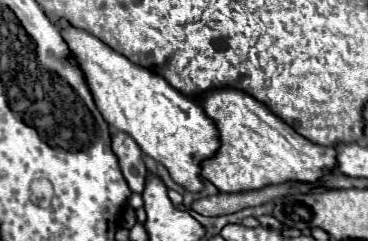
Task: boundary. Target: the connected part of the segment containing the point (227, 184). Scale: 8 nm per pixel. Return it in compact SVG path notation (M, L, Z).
M215 88L201 94L201 98L195 100L207 118L213 120L221 146L217 152L201 162L201 178L211 182L219 192L247 192L247 190L259 190L269 184L281 184L287 180L299 180L299 182L317 182L323 178L325 172L333 170L335 166L335 148L313 144L311 140L297 134L287 122L283 122L279 116L275 116L263 102L255 100L243 90L237 88Z

